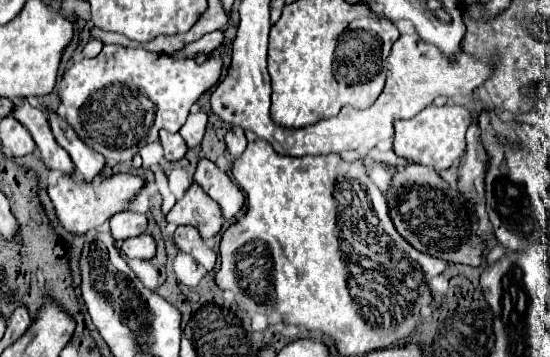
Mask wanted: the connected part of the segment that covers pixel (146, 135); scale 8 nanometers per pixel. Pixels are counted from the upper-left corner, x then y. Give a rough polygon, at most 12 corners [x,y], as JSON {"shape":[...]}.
{"shape":[[104,46],[64,74],[78,138],[132,162],[178,132],[222,60]]}

